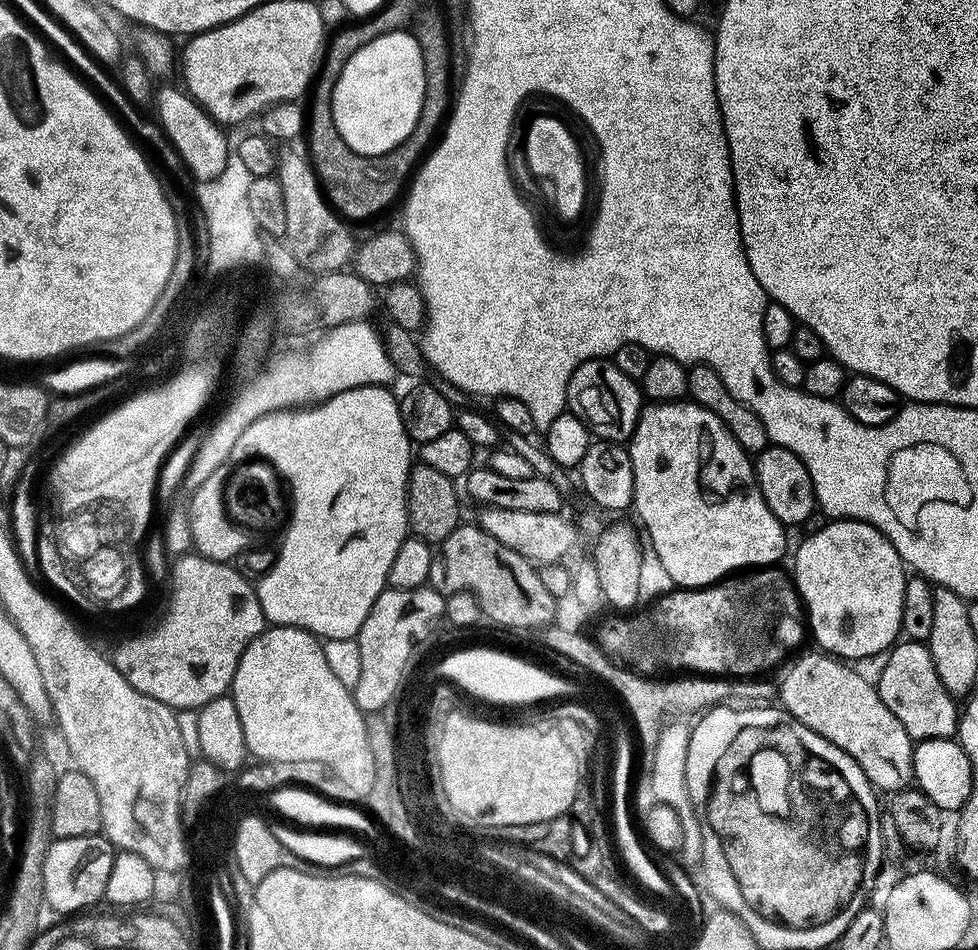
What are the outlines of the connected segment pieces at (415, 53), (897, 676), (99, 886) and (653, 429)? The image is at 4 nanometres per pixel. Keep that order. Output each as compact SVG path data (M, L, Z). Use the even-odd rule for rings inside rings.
M408 32L378 36L346 62L332 99L340 139L360 156L385 156L401 148L414 134L426 98L426 66L419 39Z
M900 642L887 653L886 659L888 661L880 672L880 680L878 679L878 691L882 702L886 702L890 714L894 714L898 722L902 722L906 734L910 734L913 742L953 739L959 730L961 709L958 707L957 697L948 692L942 680L938 678L938 668L934 666L931 647L924 642Z
M102 834L55 839L43 875L47 907L60 914L72 914L101 901L110 884L117 855L116 847Z
M656 402L647 410L640 413L640 421L636 427L630 441L630 453L634 468L634 512L640 515L643 531L648 531L648 536L652 539L651 551L662 560L666 566L666 571L676 586L680 588L711 588L713 584L719 584L721 580L731 577L733 574L743 573L745 570L763 570L769 566L776 566L781 563L784 551L788 548L788 536L786 526L766 506L766 498L762 498L762 490L756 481L756 470L754 460L749 453L744 451L744 447L726 430L726 426L717 416L709 416L701 409L687 403Z

